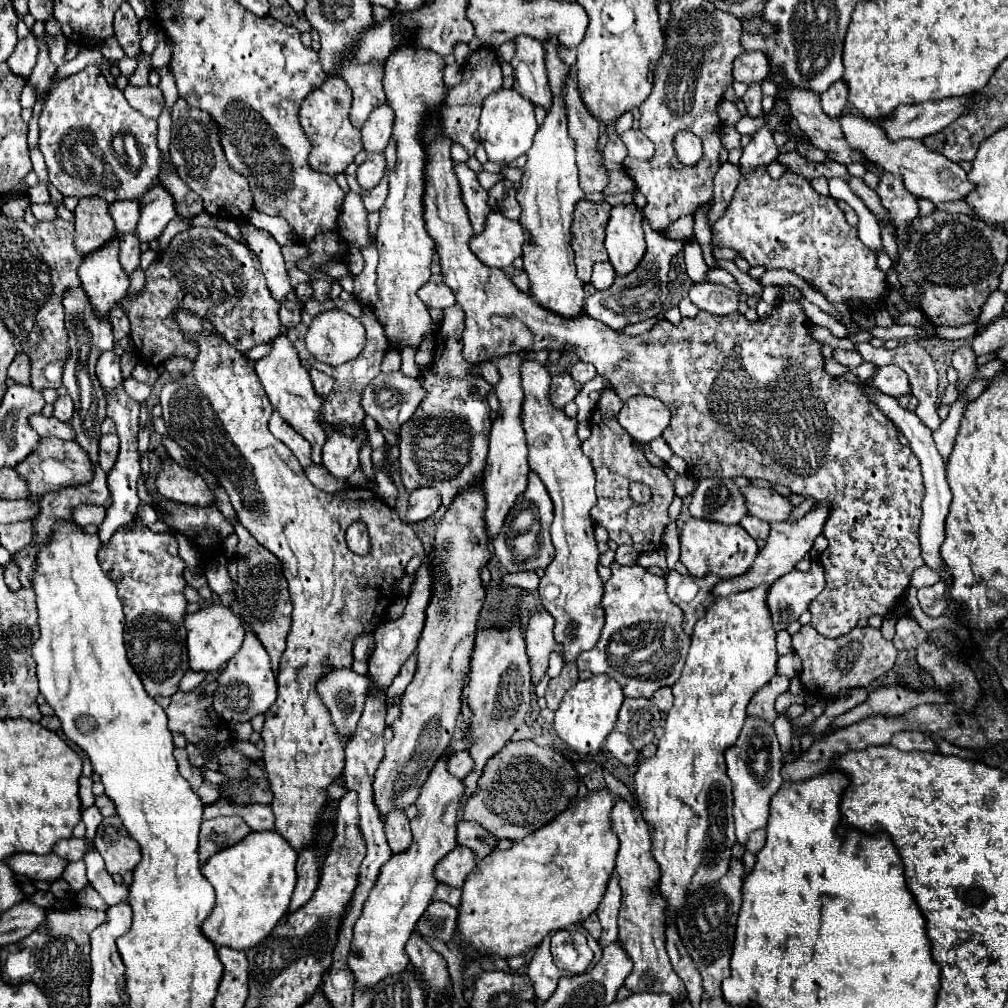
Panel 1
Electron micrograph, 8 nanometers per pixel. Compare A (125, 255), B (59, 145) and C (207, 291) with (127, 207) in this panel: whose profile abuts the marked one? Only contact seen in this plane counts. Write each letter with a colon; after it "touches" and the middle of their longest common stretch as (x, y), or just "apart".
A: touches (125, 233)
B: touches (124, 199)
C: apart

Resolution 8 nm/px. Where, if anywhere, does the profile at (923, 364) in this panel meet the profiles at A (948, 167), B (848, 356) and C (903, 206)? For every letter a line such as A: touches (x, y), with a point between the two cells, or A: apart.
A: apart
B: touches (860, 355)
C: apart

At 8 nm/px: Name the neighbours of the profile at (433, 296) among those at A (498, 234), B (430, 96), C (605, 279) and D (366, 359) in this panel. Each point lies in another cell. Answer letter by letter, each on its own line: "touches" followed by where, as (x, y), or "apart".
A: apart
B: touches (420, 298)
C: apart
D: apart

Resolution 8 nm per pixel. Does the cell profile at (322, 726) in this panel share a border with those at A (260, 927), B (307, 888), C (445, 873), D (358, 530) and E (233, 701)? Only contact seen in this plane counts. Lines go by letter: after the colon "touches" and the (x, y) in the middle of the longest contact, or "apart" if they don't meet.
A: touches (286, 841)
B: touches (315, 850)
C: apart
D: touches (368, 535)
E: touches (276, 696)

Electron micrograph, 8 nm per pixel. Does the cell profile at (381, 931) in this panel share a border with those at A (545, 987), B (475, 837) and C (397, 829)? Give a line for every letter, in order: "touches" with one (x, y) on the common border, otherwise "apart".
A: apart
B: touches (455, 832)
C: touches (410, 844)

